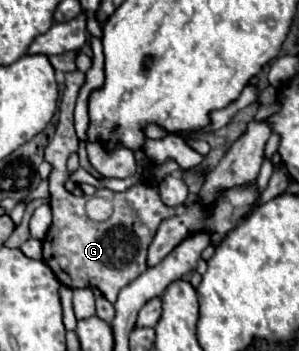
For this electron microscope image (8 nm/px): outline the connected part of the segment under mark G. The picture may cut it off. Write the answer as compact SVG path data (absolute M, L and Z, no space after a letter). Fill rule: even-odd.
M76 70L64 74L64 94L60 102L60 122L56 128L54 138L44 148L44 160L52 166L48 176L50 184L50 206L52 206L52 226L42 240L44 262L56 274L56 278L66 284L68 288L98 288L112 304L118 298L118 292L138 278L146 266L146 252L156 234L156 228L162 220L176 214L174 208L162 204L158 194L158 184L150 180L140 180L124 192L114 192L108 188L98 188L96 194L106 198L114 204L114 212L104 222L94 222L86 216L86 202L88 196L74 196L64 188L64 182L70 176L66 168L68 156L78 152L78 136L74 132L74 104L82 84L86 82L86 74Z

